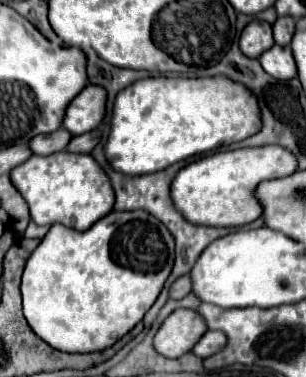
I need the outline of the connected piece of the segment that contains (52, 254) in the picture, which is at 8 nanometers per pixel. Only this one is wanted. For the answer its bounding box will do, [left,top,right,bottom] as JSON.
[21,211,175,351]

